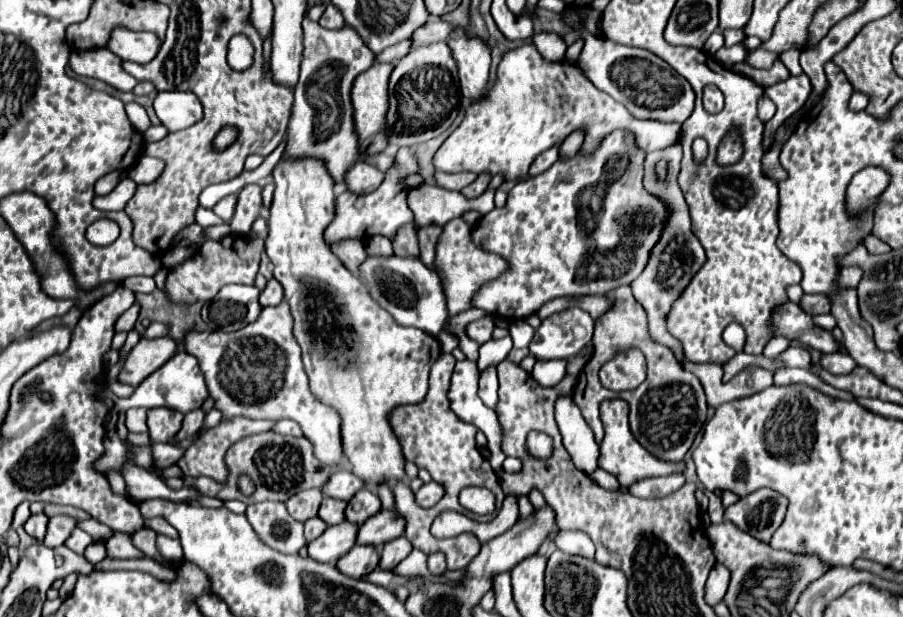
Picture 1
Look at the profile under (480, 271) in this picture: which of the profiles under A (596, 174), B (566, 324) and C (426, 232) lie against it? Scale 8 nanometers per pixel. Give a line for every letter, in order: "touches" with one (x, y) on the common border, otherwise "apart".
A: touches (492, 254)
B: apart
C: touches (434, 249)

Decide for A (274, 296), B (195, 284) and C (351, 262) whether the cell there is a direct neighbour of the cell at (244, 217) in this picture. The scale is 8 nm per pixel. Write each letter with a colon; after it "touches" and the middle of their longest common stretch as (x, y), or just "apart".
A: apart
B: touches (238, 234)
C: apart

